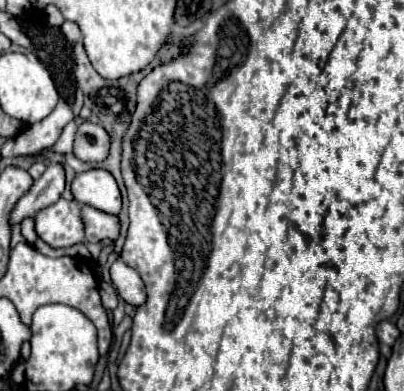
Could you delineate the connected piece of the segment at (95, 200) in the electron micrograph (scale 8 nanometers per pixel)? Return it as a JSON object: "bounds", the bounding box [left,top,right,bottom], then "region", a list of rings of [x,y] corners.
{"bounds":[72,169,122,215],"region":[[[90,169],[78,173],[72,181],[72,195],[78,203],[90,205],[110,215],[118,215],[122,209],[120,189],[112,173],[106,169]]]}

